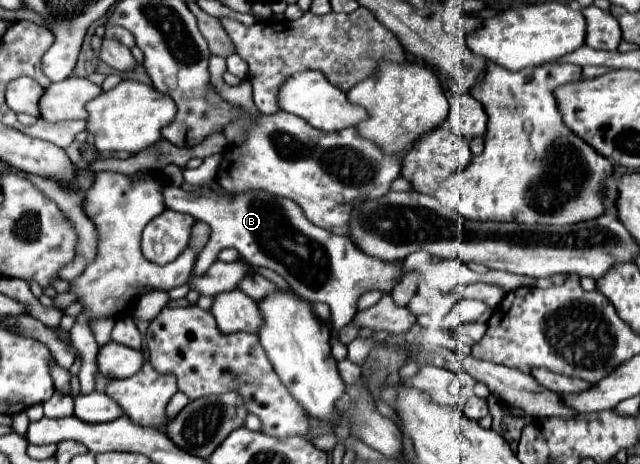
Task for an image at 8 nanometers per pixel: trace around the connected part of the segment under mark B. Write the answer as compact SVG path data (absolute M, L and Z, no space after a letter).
M167 183L163 189L163 197L169 209L179 211L179 213L187 213L191 217L195 217L197 221L203 221L211 227L211 237L209 237L209 245L205 245L205 249L201 251L201 257L197 259L197 265L193 269L193 275L201 275L209 269L209 265L217 259L219 251L225 247L233 247L239 251L239 255L249 261L251 265L259 265L259 267L267 267L275 273L279 273L293 291L297 291L303 299L313 301L313 303L327 303L331 309L331 317L333 317L333 327L335 327L335 335L339 333L339 329L343 325L347 325L355 313L357 313L357 301L363 293L367 291L383 291L383 293L391 293L391 289L395 287L395 283L399 281L399 277L405 271L419 271L421 267L429 265L431 257L427 253L413 253L407 259L399 261L399 263L385 263L379 259L373 259L365 253L361 253L349 237L345 235L335 235L327 229L321 229L317 225L313 225L301 211L301 207L287 199L287 197L275 197L267 191L245 191L245 193L231 193L225 195L217 189L211 189L207 193L203 191L189 191L185 193L183 189Z

